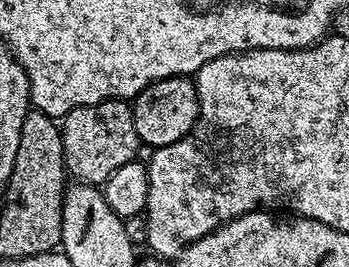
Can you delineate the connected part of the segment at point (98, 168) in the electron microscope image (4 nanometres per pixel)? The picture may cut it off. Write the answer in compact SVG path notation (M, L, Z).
M126 100L102 101L96 105L77 107L61 118L63 131L63 158L67 161L67 172L76 182L85 185L102 187L109 175L117 171L117 167L125 167L125 163L136 160L136 153L141 144L137 135L137 127L133 127L133 111Z

